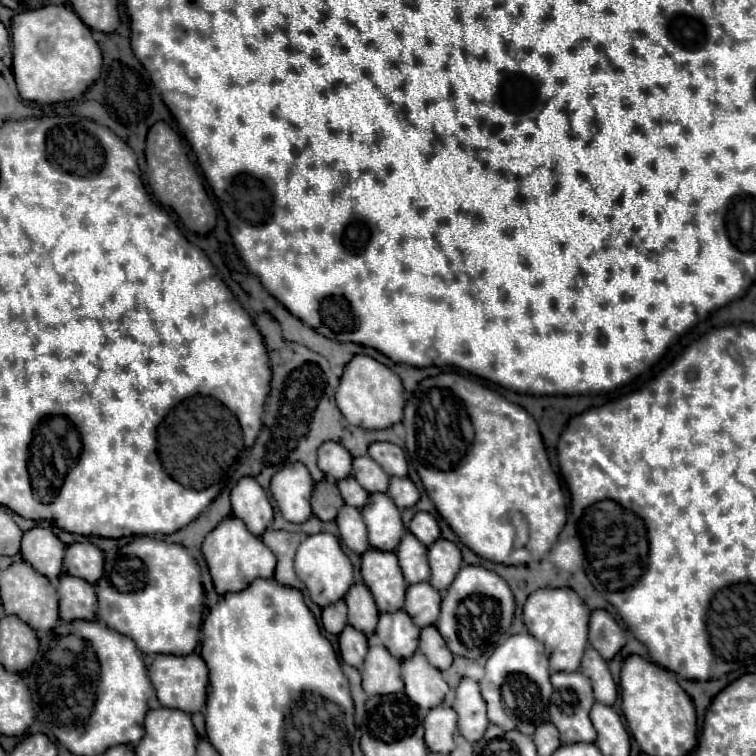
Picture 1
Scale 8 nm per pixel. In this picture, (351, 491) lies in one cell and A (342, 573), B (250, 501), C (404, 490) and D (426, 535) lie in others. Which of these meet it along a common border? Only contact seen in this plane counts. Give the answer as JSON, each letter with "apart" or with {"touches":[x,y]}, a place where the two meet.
{"A":"apart","B":"apart","C":"apart","D":"apart"}

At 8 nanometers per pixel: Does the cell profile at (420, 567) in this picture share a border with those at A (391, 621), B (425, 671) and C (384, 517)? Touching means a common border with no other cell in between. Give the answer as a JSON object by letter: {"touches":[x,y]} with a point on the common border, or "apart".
{"A":"apart","B":"apart","C":{"touches":[400,540]}}

